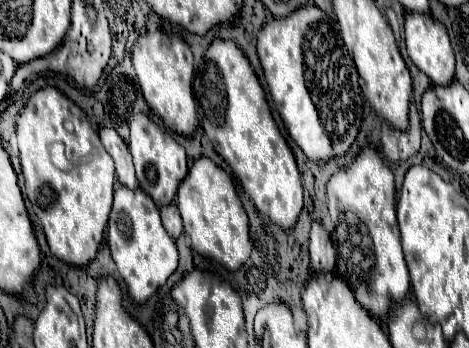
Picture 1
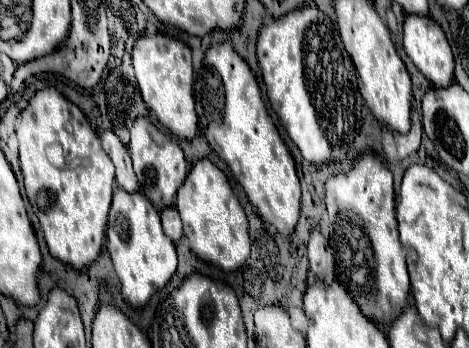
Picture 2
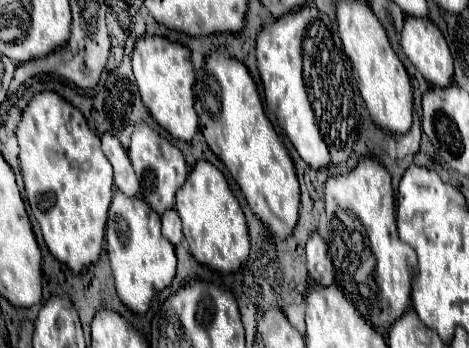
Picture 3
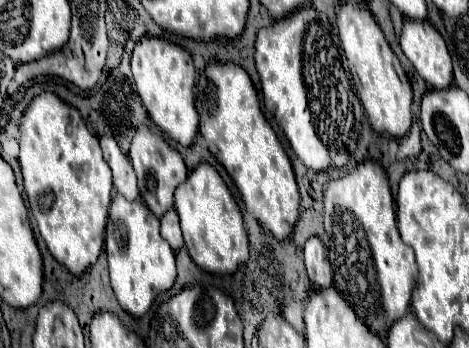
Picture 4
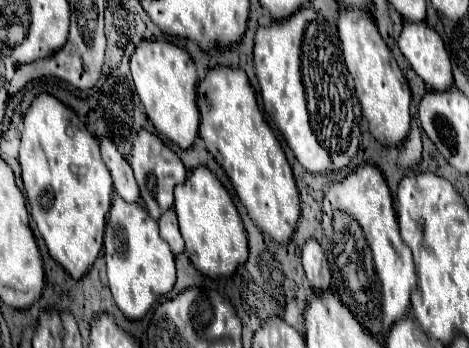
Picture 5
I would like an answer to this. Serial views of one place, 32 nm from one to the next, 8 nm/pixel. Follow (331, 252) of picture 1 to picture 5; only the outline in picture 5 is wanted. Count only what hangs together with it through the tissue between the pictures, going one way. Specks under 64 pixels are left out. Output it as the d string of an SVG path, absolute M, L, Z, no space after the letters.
M310 238L304 244L304 248L302 248L302 264L304 264L304 272L306 272L308 282L316 292L324 292L324 290L330 288L332 272L330 272L330 264L326 260L326 252L320 246L318 240Z

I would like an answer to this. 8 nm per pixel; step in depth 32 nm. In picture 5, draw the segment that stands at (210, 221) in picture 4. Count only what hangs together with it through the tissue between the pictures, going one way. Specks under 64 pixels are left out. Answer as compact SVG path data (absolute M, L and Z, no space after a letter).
M198 166L182 186L174 188L174 198L180 232L184 236L186 252L192 264L210 278L232 276L238 266L248 260L248 240L242 218L224 184L210 168Z

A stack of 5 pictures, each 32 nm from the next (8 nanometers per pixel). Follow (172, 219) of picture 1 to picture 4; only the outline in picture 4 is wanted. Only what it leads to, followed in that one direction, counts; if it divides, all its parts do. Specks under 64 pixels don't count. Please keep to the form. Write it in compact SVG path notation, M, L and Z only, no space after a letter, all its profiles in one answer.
M168 210L162 218L160 218L160 222L162 222L162 236L170 242L170 246L174 248L174 250L178 250L182 244L184 244L184 240L182 240L182 230L180 230L180 218L178 218L178 214L176 214L176 210Z

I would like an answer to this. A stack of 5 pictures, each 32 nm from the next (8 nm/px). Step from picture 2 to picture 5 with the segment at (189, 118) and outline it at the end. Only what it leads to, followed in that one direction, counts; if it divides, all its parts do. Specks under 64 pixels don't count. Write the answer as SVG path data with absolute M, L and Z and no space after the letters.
M142 40L130 58L130 70L140 102L154 128L180 148L190 148L198 136L200 120L194 90L196 68L190 54L166 40Z

